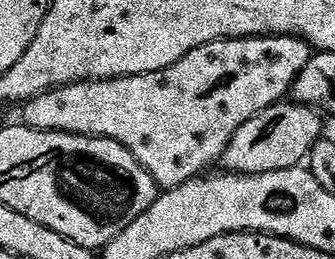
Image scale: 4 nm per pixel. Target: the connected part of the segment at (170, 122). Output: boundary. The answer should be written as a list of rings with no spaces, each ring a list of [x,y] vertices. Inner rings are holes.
[[[293,35],[217,39],[208,45],[200,45],[200,49],[192,49],[180,57],[176,65],[168,65],[168,69],[125,75],[119,79],[87,79],[84,83],[45,91],[24,104],[21,122],[37,131],[63,131],[116,141],[144,165],[159,188],[179,187],[184,181],[199,178],[210,169],[205,167],[221,160],[236,129],[240,129],[244,121],[252,121],[256,113],[268,109],[273,103],[283,102],[291,94],[296,77],[304,65],[308,65],[311,54],[310,44]]]

